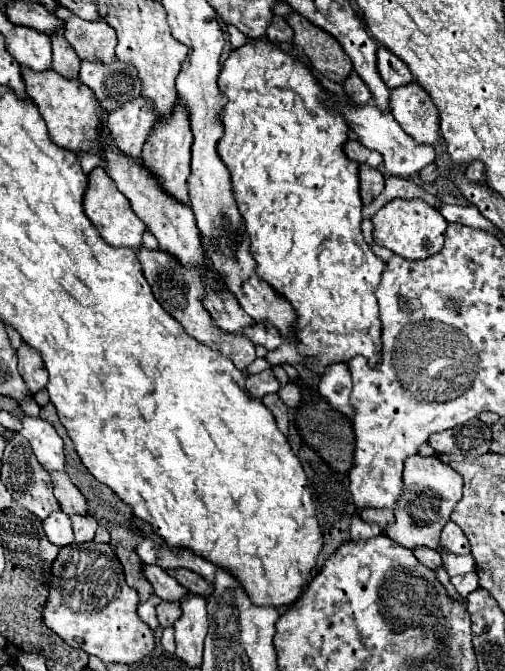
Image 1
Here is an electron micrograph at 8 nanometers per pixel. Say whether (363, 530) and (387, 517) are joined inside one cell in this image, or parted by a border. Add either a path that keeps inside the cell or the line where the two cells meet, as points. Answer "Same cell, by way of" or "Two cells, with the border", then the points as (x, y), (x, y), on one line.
Two cells, with the border (359, 512), (360, 517), (365, 522), (375, 523), (376, 525), (381, 526), (381, 528), (384, 531)

